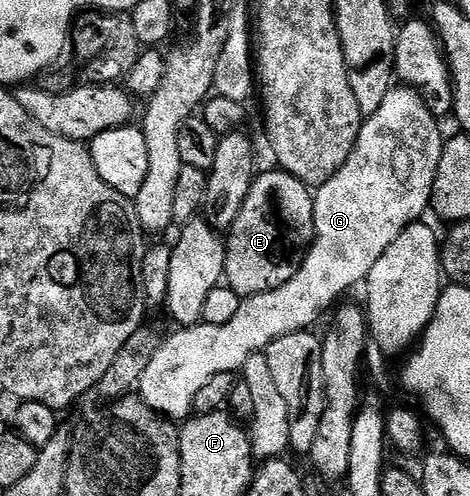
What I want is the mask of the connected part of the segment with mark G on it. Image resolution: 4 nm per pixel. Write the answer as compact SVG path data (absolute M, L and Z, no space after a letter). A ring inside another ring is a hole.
M390 88L387 98L383 98L383 106L379 106L375 114L364 117L361 132L347 162L343 162L340 170L327 183L316 189L313 197L313 238L295 278L270 292L244 297L239 310L235 310L235 318L231 318L231 322L223 322L223 326L202 322L191 328L181 328L174 336L166 335L142 372L139 383L142 403L170 421L184 421L193 412L195 394L199 394L199 390L203 390L215 374L236 373L236 368L237 371L244 369L247 358L264 353L271 342L287 334L312 329L312 324L325 311L328 313L342 299L340 296L344 292L364 282L369 277L371 266L387 254L387 246L391 246L391 242L395 242L395 238L399 238L402 230L410 224L418 223L430 207L435 170L439 166L443 143L437 124L438 117L429 111L425 101L412 88Z

